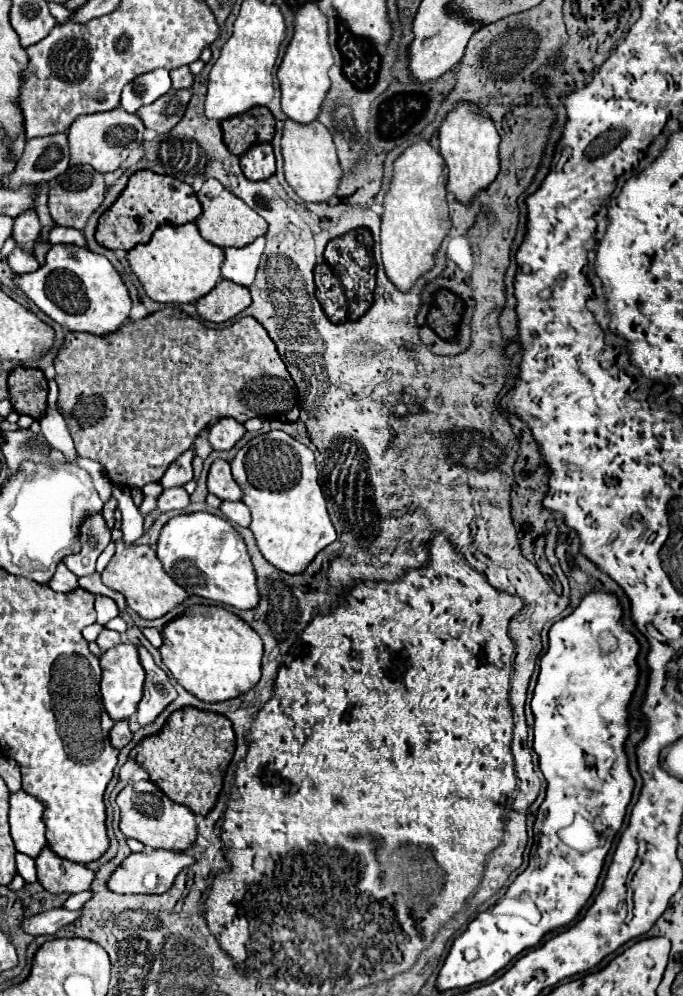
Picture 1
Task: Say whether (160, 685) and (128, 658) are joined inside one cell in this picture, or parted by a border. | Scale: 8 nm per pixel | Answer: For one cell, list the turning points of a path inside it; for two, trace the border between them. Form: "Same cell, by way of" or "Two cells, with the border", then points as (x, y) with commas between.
Two cells, with the border (135, 714), (138, 703), (142, 699), (145, 681), (145, 671), (140, 663), (136, 646)

